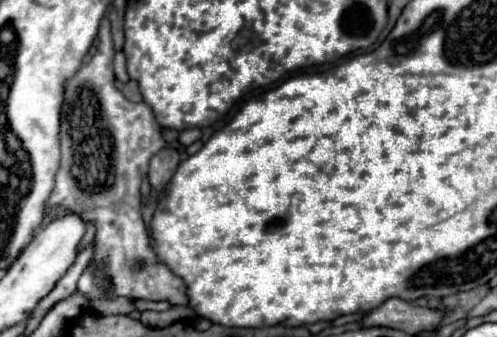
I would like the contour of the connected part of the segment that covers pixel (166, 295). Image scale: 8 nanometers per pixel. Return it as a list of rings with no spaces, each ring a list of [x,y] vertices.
[[[105,18],[105,38],[99,40],[99,50],[65,86],[59,134],[61,166],[47,212],[51,212],[51,218],[57,218],[65,210],[75,210],[83,220],[95,220],[97,246],[93,262],[103,266],[115,296],[155,302],[169,300],[173,306],[181,306],[187,302],[185,284],[157,260],[139,212],[141,176],[147,174],[151,156],[165,148],[167,142],[149,106],[145,102],[129,102],[115,88],[113,54],[111,26]]]

